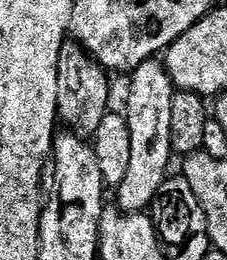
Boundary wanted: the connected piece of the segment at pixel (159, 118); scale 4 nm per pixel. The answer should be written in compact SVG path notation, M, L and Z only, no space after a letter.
M153 58L142 62L131 73L128 84L128 125L130 126L130 170L126 178L115 189L116 200L121 212L144 212L151 209L162 182L168 179L168 163L174 159L172 139L170 138L170 106L178 89L172 85L168 69L159 59Z

